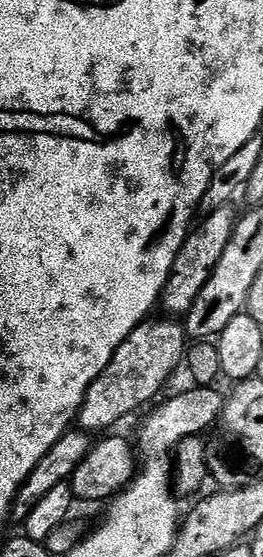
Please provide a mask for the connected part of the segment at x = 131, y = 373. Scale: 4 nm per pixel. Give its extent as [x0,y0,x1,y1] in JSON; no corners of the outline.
[76,318,188,434]

